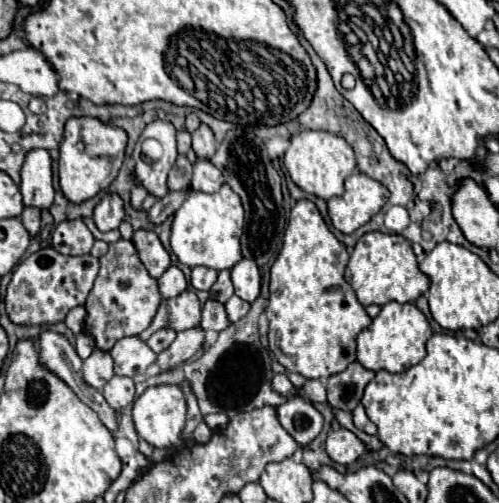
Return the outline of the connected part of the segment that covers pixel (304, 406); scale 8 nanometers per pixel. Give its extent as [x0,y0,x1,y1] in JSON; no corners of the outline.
[277,396,323,446]

